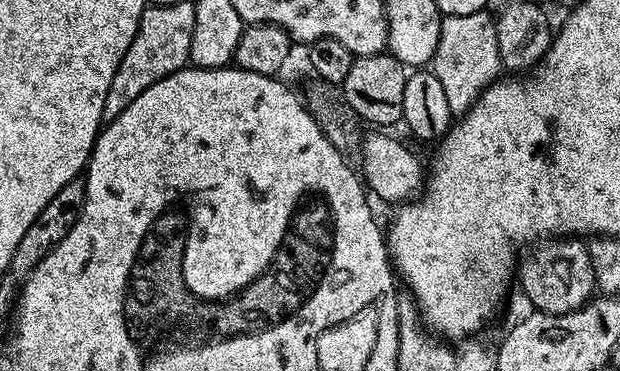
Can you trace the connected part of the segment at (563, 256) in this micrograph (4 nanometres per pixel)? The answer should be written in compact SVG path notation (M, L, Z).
M555 237L540 242L534 251L535 255L524 254L517 263L518 286L519 283L523 286L534 310L550 315L564 315L584 307L596 294L593 265L589 261L587 243L582 238Z

